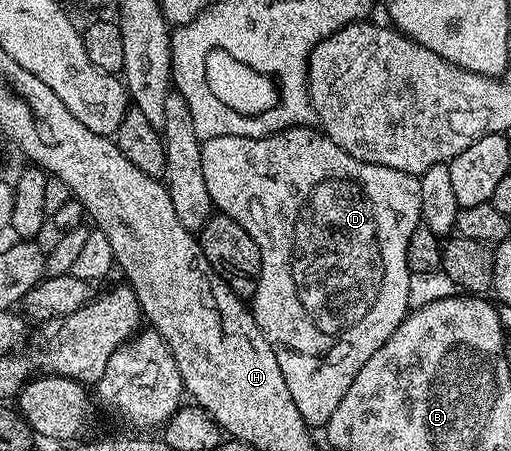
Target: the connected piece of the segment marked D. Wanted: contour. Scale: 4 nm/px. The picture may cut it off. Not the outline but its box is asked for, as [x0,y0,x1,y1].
[201,126,421,430]

